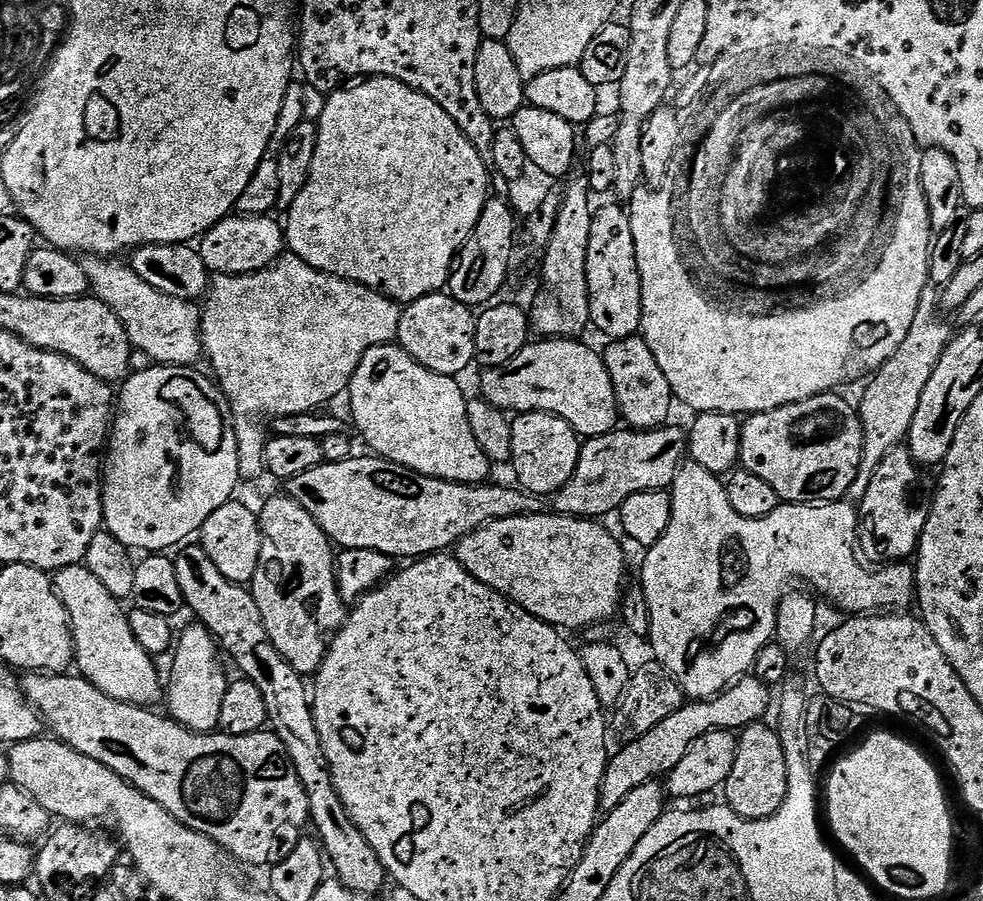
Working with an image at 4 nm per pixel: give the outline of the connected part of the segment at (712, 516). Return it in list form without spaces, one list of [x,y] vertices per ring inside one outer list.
[[[691,462],[685,463],[683,466],[677,468],[676,477],[672,480],[672,487],[670,489],[670,495],[672,497],[672,513],[670,514],[670,526],[666,526],[666,534],[662,534],[662,538],[658,538],[658,542],[654,542],[654,546],[647,549],[643,553],[644,555],[644,565],[640,568],[640,576],[638,576],[638,582],[644,587],[644,593],[646,594],[646,602],[650,602],[650,630],[648,631],[647,639],[652,640],[652,652],[654,655],[655,663],[660,664],[665,668],[668,673],[680,683],[680,689],[684,691],[685,697],[689,701],[695,702],[698,700],[711,700],[713,696],[717,696],[719,692],[724,691],[726,688],[731,688],[733,684],[738,680],[743,680],[745,676],[749,675],[755,669],[756,659],[758,654],[762,654],[762,650],[767,644],[773,643],[776,634],[776,615],[778,614],[778,606],[780,605],[780,600],[784,597],[786,589],[789,587],[788,584],[791,580],[805,580],[809,584],[807,587],[809,589],[817,588],[826,599],[832,604],[837,604],[842,611],[848,612],[844,614],[876,614],[881,610],[904,610],[909,606],[908,603],[913,603],[916,594],[916,574],[913,565],[908,562],[892,562],[887,566],[880,566],[877,572],[867,572],[866,569],[860,565],[860,560],[862,561],[861,553],[858,551],[860,547],[860,518],[857,509],[853,507],[851,503],[845,502],[844,500],[834,500],[831,502],[817,502],[814,504],[786,504],[780,503],[773,512],[766,514],[766,518],[742,518],[742,514],[738,514],[738,510],[734,510],[734,506],[730,506],[730,498],[728,497],[728,490],[725,481],[721,477],[710,474],[710,470],[702,470],[702,466],[693,464]]]

